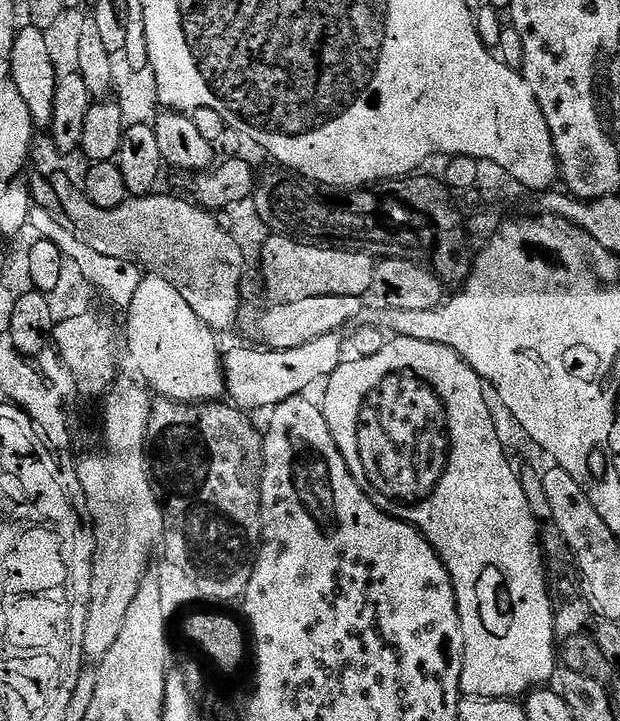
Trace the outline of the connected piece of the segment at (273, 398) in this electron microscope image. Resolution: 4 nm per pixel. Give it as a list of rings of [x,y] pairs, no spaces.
[[[331,332],[322,338],[316,338],[314,342],[306,342],[306,346],[281,352],[265,350],[260,346],[234,349],[222,360],[227,399],[235,407],[252,413],[259,408],[274,409],[282,402],[301,395],[310,382],[319,379],[328,380],[332,371],[338,367],[336,339],[338,339],[337,333]]]

